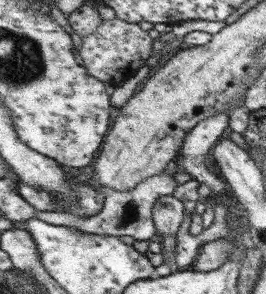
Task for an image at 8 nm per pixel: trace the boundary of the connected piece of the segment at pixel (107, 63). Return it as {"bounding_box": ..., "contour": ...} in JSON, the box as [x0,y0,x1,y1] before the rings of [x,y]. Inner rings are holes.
{"bounding_box":[78,17,156,85],"contour":[[[116,17],[114,20],[102,20],[99,29],[93,34],[81,37],[81,49],[78,51],[78,60],[82,66],[95,78],[113,85],[121,85],[125,80],[133,78],[147,60],[154,54],[153,46],[156,39],[143,30],[139,24],[126,22]]]}

